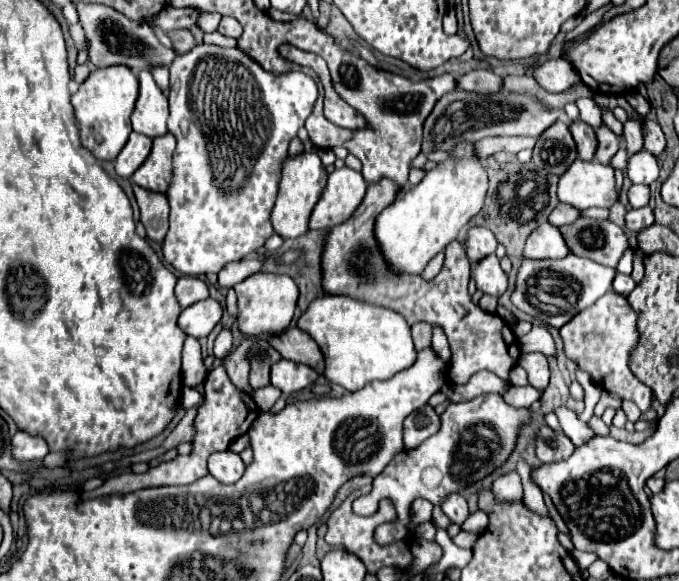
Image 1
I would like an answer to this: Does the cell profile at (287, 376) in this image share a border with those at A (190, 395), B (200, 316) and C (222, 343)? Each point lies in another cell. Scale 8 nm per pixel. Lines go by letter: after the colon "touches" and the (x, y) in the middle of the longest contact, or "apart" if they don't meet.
A: apart
B: apart
C: apart

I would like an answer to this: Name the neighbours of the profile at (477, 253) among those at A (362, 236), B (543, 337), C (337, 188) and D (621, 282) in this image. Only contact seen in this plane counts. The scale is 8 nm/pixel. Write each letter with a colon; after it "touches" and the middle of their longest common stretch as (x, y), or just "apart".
A: touches (466, 253)
B: apart
C: apart
D: apart

